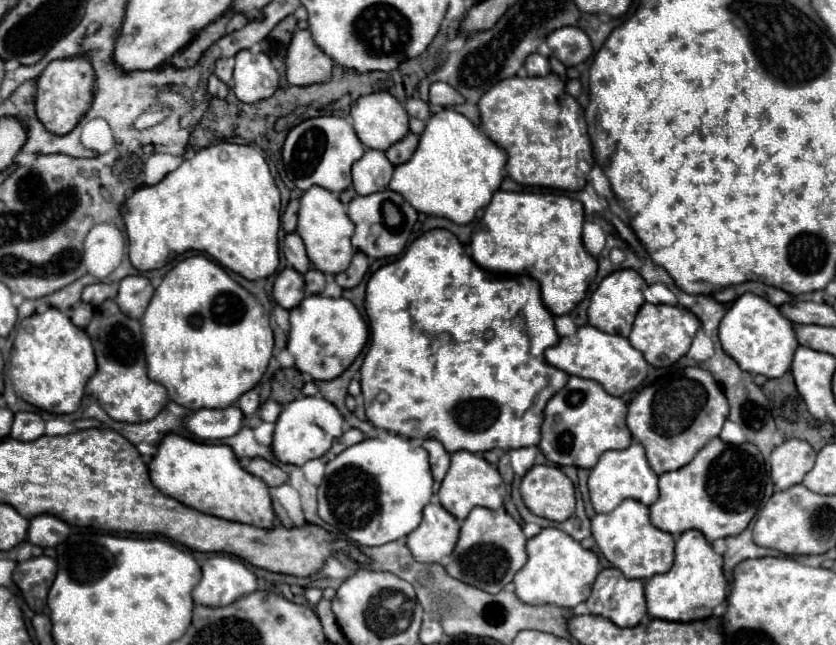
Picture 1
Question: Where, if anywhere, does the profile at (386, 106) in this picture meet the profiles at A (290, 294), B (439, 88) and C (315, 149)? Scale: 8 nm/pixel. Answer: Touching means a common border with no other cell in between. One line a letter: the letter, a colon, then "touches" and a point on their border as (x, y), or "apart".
A: apart
B: apart
C: touches (356, 133)

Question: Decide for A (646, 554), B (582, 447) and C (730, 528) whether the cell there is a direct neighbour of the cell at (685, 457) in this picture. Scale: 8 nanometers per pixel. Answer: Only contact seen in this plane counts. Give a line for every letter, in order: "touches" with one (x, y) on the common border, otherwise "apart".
A: apart
B: touches (626, 423)
C: touches (690, 460)

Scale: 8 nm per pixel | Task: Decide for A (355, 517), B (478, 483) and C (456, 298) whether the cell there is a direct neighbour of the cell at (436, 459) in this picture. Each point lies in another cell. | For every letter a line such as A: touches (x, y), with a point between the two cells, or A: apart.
A: touches (428, 461)
B: touches (448, 468)
C: touches (439, 442)

